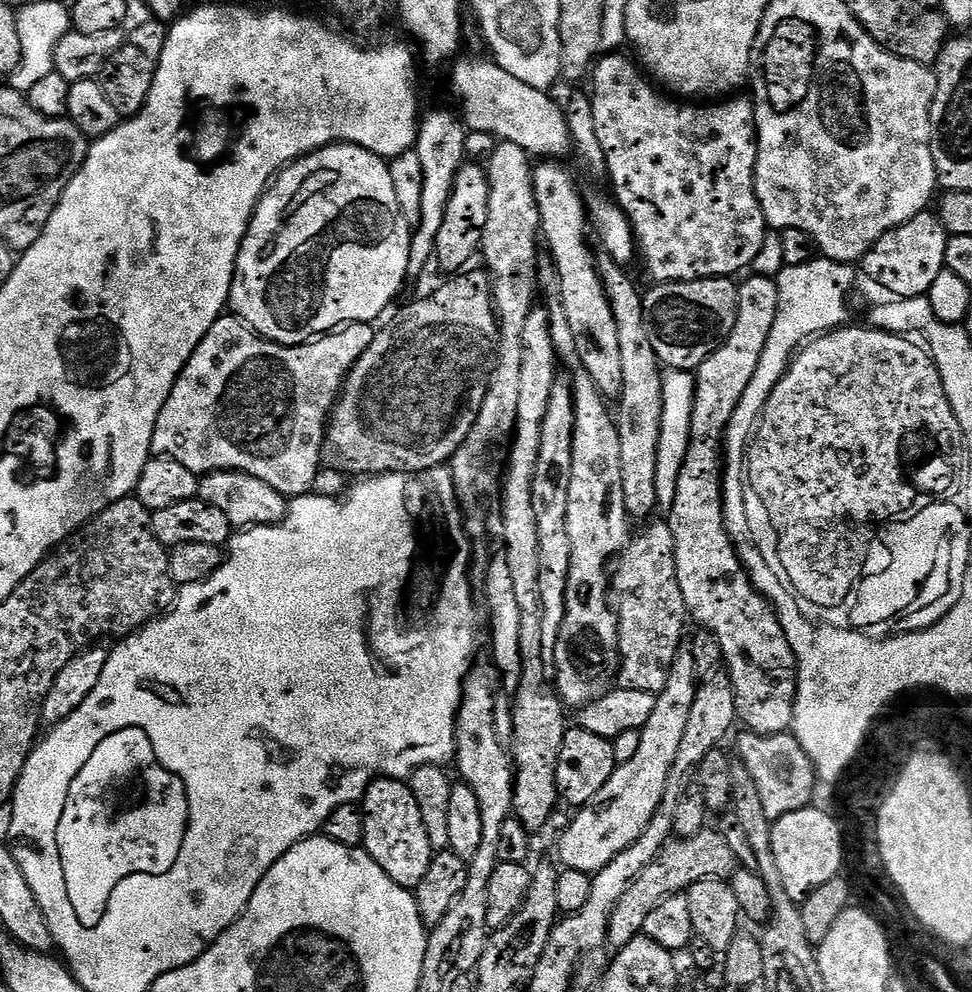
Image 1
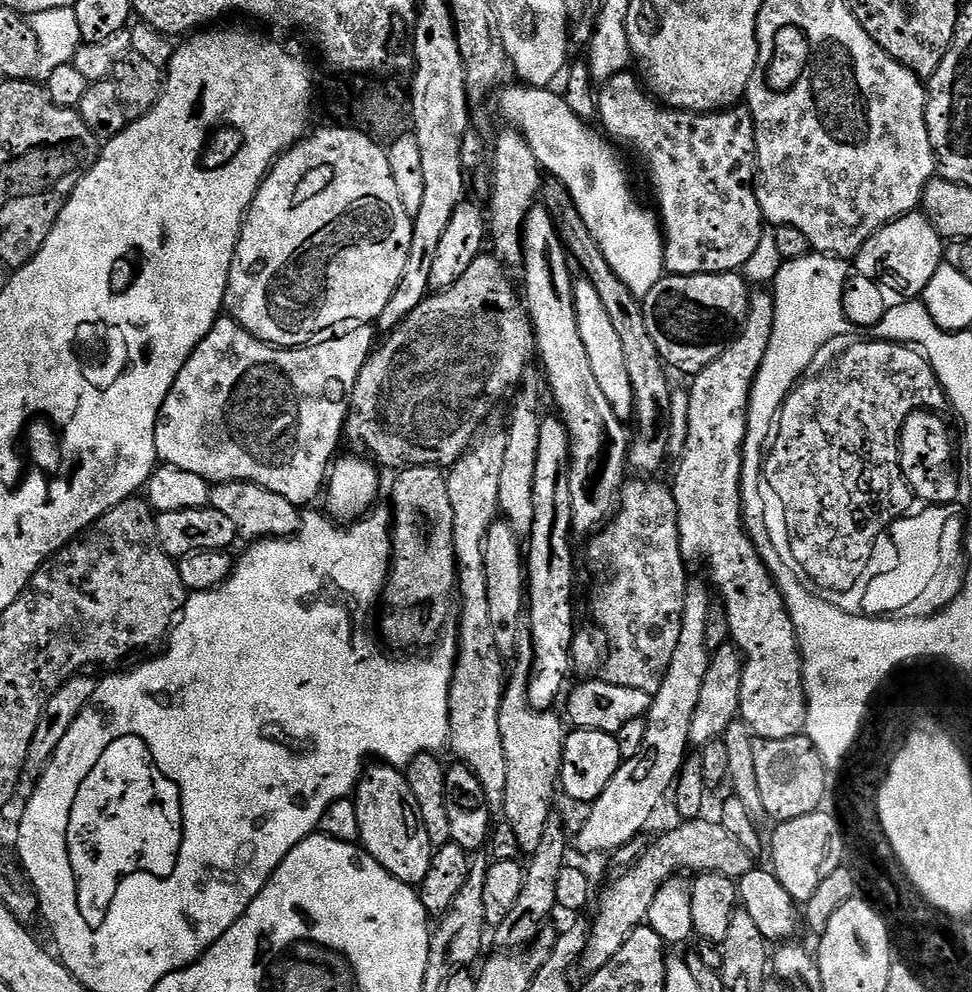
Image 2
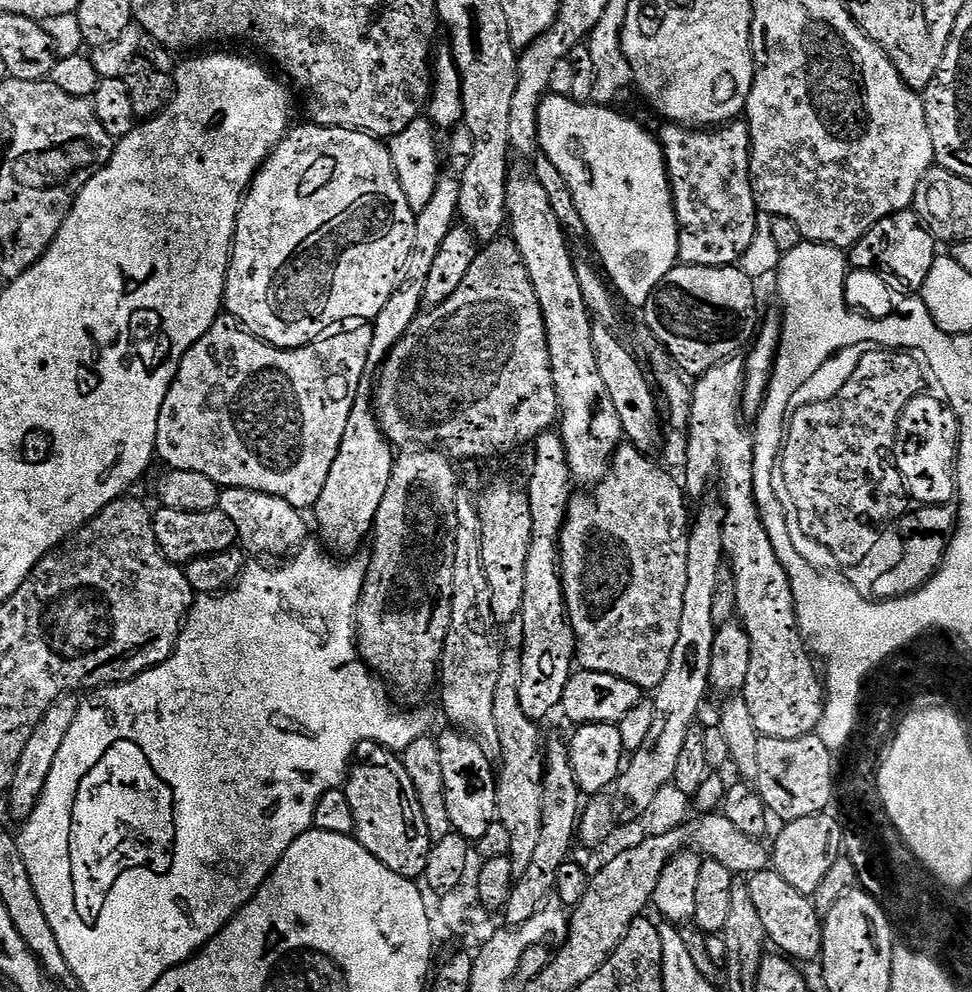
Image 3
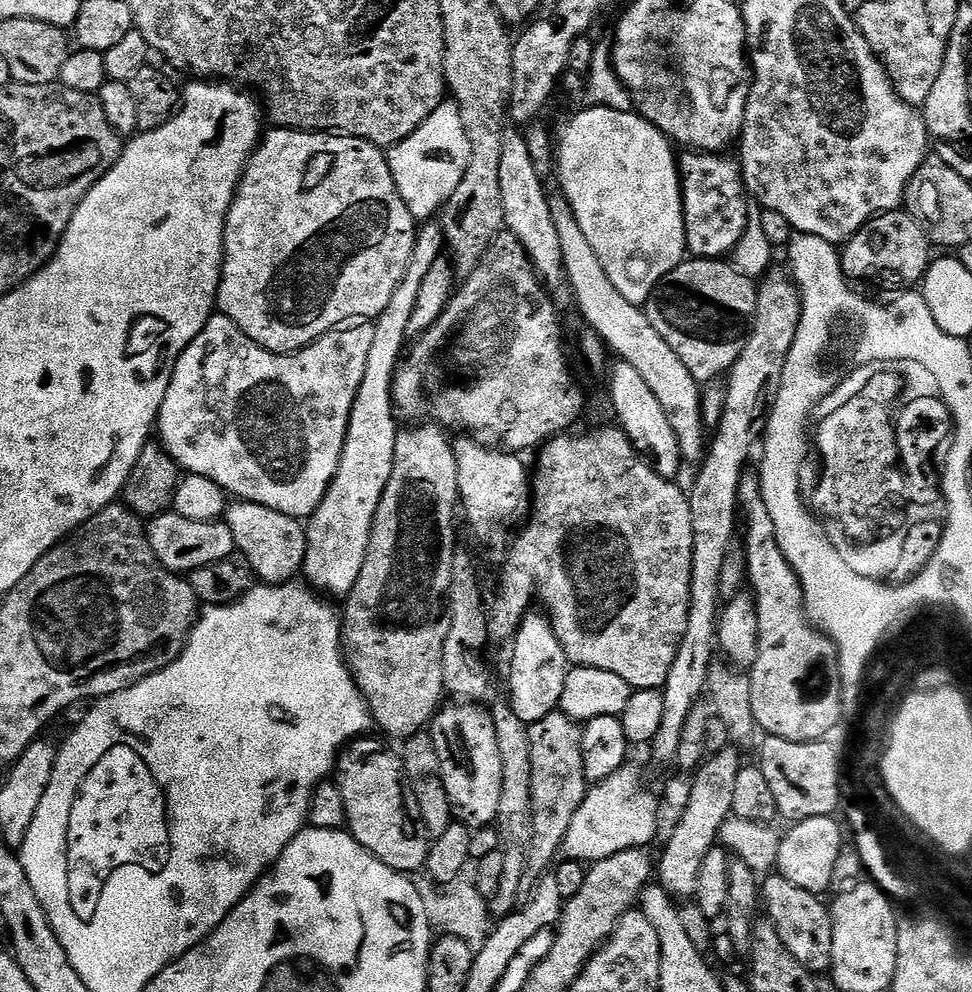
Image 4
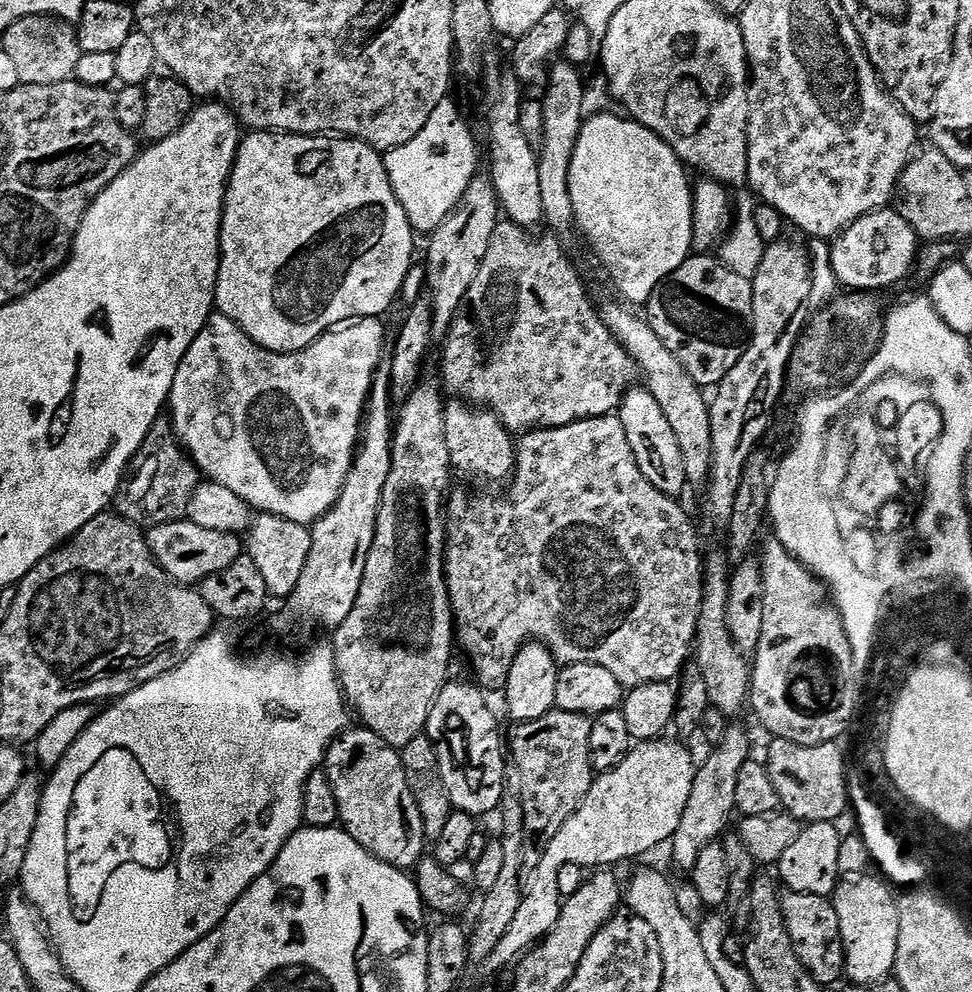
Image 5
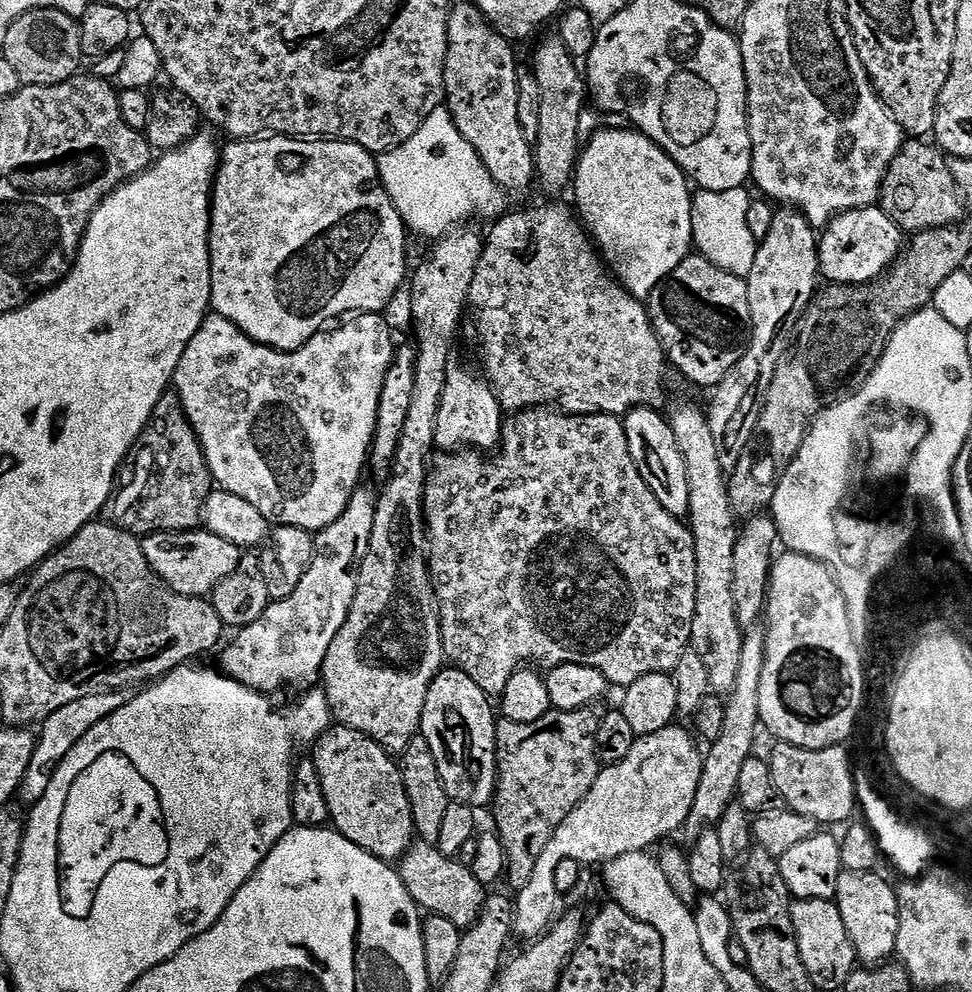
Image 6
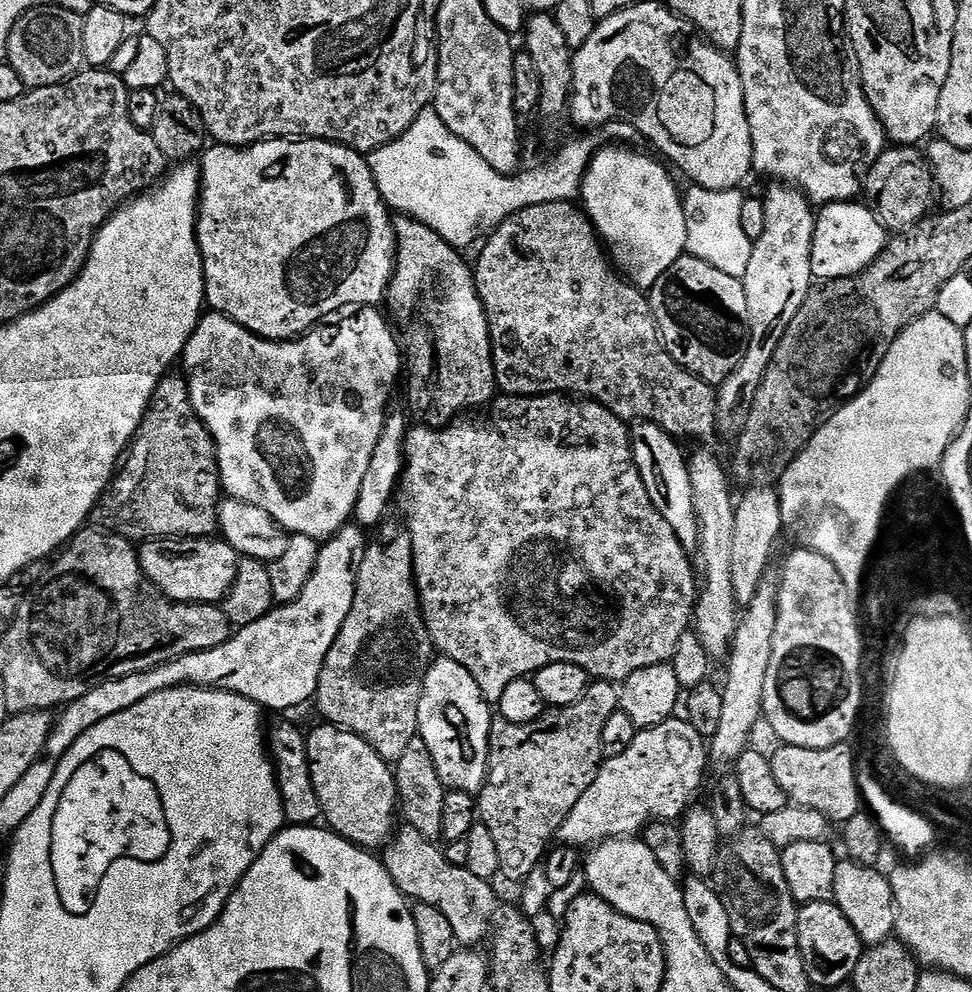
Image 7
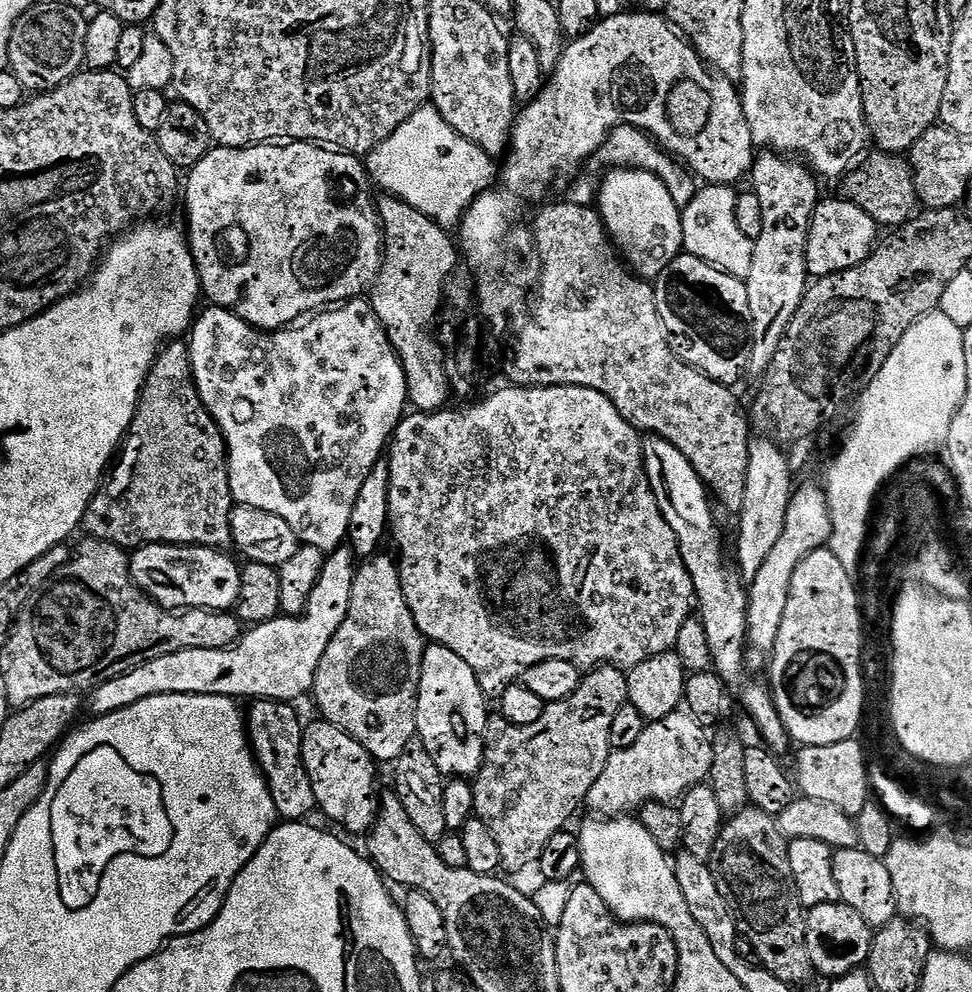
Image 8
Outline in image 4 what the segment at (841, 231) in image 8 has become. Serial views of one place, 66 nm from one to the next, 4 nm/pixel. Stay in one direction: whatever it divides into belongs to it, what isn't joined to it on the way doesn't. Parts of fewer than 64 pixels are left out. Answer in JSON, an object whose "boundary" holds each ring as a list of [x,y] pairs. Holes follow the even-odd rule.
{"boundary":[[[907,211],[882,212],[879,216],[873,216],[866,226],[862,226],[846,241],[840,252],[840,264],[844,268],[844,275],[848,277],[849,281],[881,280],[888,288],[908,290],[923,281],[930,263],[928,251],[930,251],[930,245],[927,234],[922,230],[920,223],[908,215]]]}

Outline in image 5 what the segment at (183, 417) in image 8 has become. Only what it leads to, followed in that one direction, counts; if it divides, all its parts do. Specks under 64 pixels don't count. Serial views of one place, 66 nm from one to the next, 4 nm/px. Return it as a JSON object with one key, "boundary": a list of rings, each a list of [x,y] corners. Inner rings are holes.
{"boundary":[[[161,418],[154,422],[144,440],[144,445],[132,459],[126,483],[116,494],[114,508],[130,523],[139,524],[145,529],[183,520],[188,514],[190,498],[194,498],[194,490],[201,482],[200,470],[176,439],[171,419]]]}

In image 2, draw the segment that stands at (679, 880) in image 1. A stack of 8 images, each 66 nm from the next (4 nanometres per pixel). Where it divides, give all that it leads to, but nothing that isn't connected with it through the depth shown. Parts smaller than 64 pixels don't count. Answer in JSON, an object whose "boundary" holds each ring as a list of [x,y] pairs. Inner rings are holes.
{"boundary":[[[701,818],[677,823],[677,828],[670,829],[661,840],[655,841],[653,839],[643,856],[625,871],[628,873],[625,876],[618,877],[605,890],[604,897],[600,900],[600,913],[596,916],[596,925],[594,923],[591,925],[588,934],[588,945],[582,957],[582,968],[585,968],[585,973],[597,972],[602,966],[606,966],[606,962],[610,962],[610,958],[614,958],[614,954],[618,954],[618,950],[622,950],[626,938],[630,938],[632,931],[641,927],[647,921],[648,911],[654,903],[654,894],[658,894],[658,890],[662,890],[662,886],[671,876],[717,872],[718,874],[726,874],[734,881],[739,881],[740,877],[745,876],[753,868],[754,858],[742,846],[742,842],[738,842],[738,838],[734,838],[730,834],[730,830],[726,830],[723,824],[715,819],[712,820]]]}

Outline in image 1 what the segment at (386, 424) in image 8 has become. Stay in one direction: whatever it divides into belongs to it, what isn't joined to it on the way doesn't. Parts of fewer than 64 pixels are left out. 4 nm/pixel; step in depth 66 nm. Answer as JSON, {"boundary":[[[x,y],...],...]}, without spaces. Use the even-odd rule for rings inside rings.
{"boundary":[[[221,316],[190,354],[170,398],[166,398],[166,406],[158,414],[153,453],[182,462],[186,470],[197,474],[245,472],[262,478],[266,486],[274,486],[289,498],[311,493],[312,483],[322,469],[326,429],[340,389],[354,362],[374,342],[376,333],[371,323],[350,324],[307,344],[276,344],[253,332],[239,316]]]}

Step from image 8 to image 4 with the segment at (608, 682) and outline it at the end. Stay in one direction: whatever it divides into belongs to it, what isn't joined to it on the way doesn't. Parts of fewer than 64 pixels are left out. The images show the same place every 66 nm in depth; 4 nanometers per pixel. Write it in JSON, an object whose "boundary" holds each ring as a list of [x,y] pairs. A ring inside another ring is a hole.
{"boundary":[[[557,710],[542,718],[537,724],[531,725],[528,729],[528,737],[532,743],[530,766],[532,767],[534,838],[532,857],[528,860],[528,869],[522,878],[522,886],[525,890],[532,890],[541,877],[553,867],[557,859],[555,856],[561,855],[566,830],[570,830],[570,822],[574,822],[574,814],[578,814],[578,806],[582,806],[590,781],[586,778],[582,762],[584,729],[577,721]]]}

